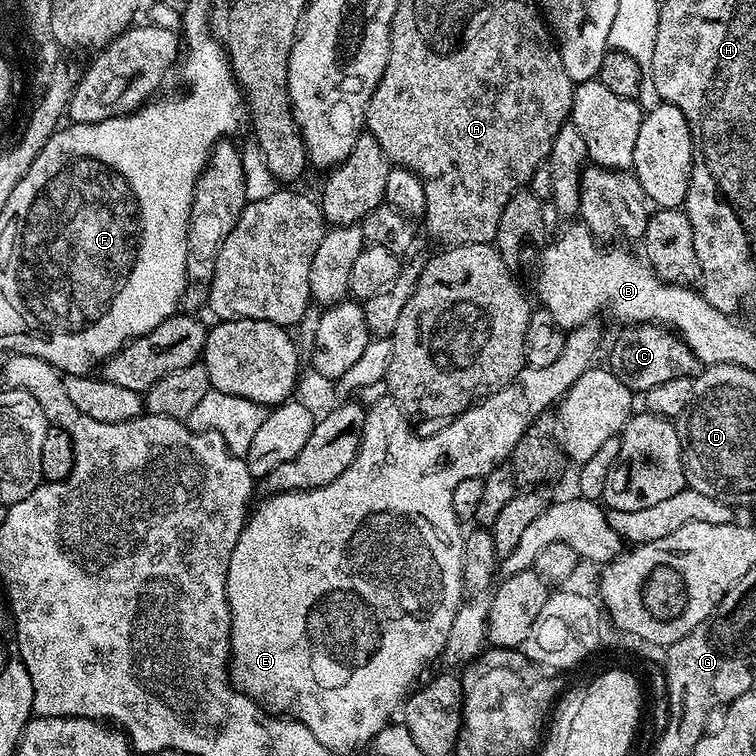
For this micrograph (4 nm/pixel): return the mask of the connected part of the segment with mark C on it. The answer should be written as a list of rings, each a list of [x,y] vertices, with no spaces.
[[[627,325],[612,344],[609,369],[629,389],[638,394],[680,377],[693,377],[700,368],[699,360],[684,341],[663,325]]]

